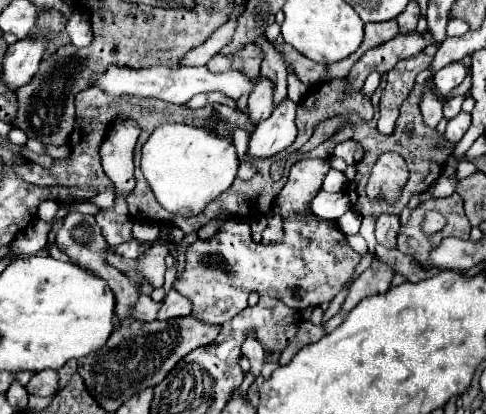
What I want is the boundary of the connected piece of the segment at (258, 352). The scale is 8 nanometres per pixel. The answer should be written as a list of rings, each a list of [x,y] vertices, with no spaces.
[[[249,330],[249,332],[245,334],[245,340],[247,340],[247,342],[243,342],[243,354],[245,354],[245,356],[249,358],[249,362],[251,362],[251,374],[259,376],[261,366],[263,366],[263,358],[267,356],[267,352],[265,352],[263,346],[257,342],[253,330]]]

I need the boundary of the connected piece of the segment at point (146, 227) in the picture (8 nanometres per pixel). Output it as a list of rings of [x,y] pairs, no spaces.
[[[134,221],[132,234],[138,241],[155,241],[160,233],[158,224],[151,224],[150,222]]]

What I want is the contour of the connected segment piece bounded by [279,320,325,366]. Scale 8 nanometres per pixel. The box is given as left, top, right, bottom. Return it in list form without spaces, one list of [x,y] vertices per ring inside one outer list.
[[[301,322],[301,326],[299,326],[299,330],[297,330],[297,336],[295,336],[295,340],[287,346],[287,350],[283,350],[281,352],[281,358],[279,358],[279,364],[283,366],[283,364],[287,364],[295,354],[297,354],[297,350],[299,348],[303,348],[303,346],[307,346],[307,344],[311,344],[311,342],[317,342],[319,338],[323,338],[323,334],[325,334],[325,330],[321,328],[321,326],[315,326],[315,324],[311,324],[311,322]]]

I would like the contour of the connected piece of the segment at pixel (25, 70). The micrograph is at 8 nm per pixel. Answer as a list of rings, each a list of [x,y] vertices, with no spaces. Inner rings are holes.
[[[23,38],[7,48],[1,64],[1,82],[9,90],[15,92],[35,76],[45,54],[45,44],[43,38]]]

